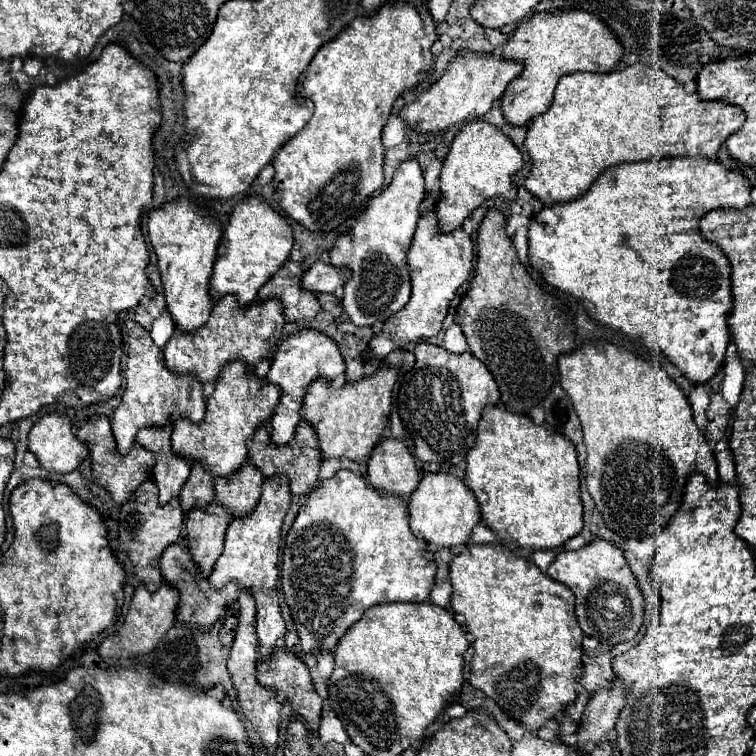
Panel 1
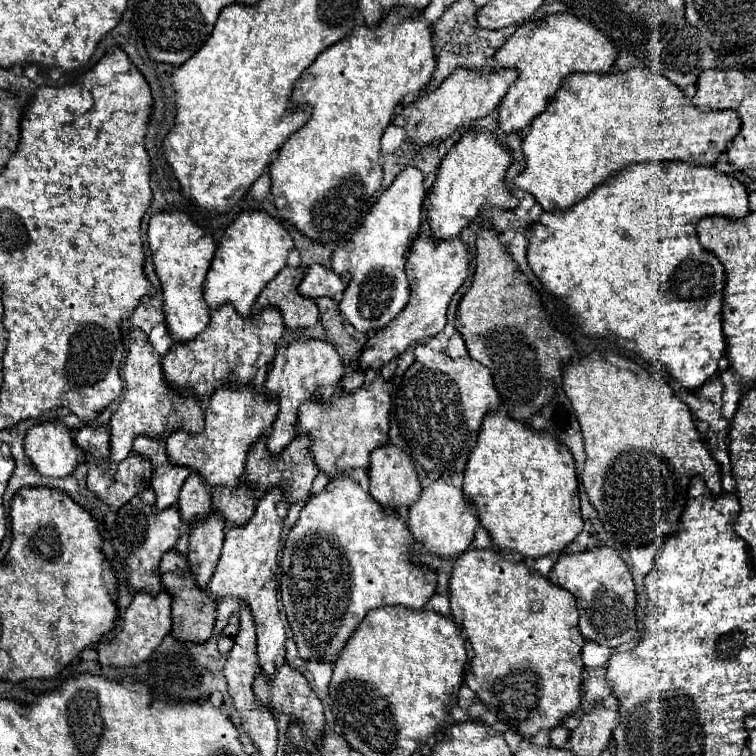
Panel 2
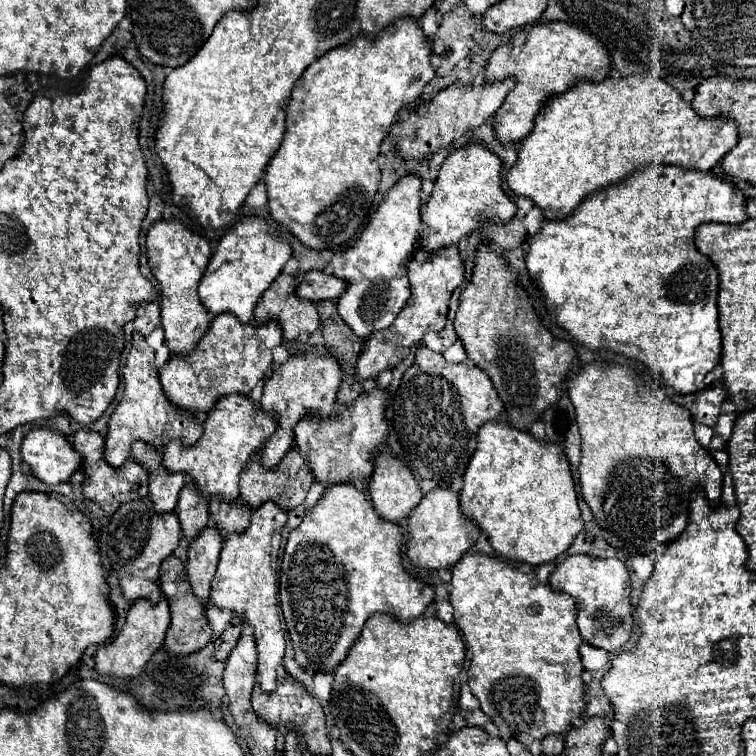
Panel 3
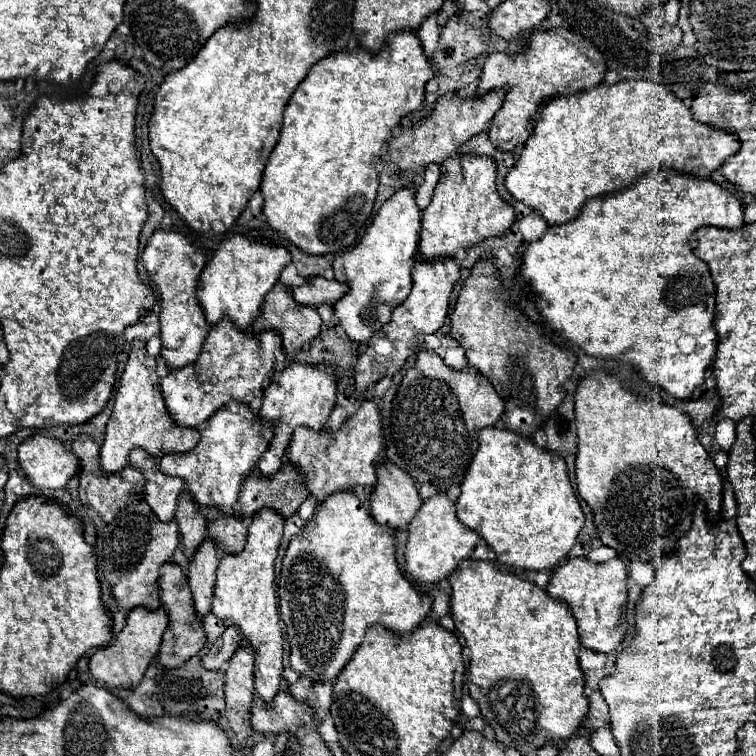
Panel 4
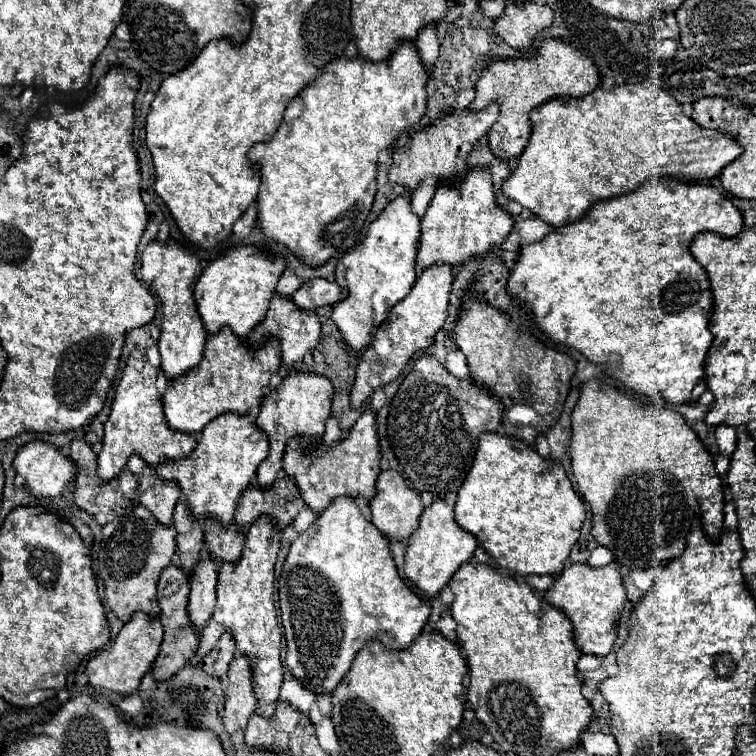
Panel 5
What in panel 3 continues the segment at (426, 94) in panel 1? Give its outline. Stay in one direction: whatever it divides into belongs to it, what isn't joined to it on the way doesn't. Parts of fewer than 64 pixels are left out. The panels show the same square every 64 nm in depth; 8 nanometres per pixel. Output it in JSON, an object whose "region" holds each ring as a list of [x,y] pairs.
{"region":[[[510,76],[508,80],[500,80],[494,84],[464,84],[460,80],[452,82],[450,86],[446,86],[444,90],[440,90],[426,106],[424,112],[410,112],[408,120],[404,122],[396,122],[390,128],[390,134],[398,138],[396,150],[404,156],[404,158],[428,158],[430,154],[438,152],[440,148],[450,148],[454,140],[458,140],[462,134],[466,134],[468,130],[478,128],[480,124],[484,124],[504,102],[506,92],[510,92],[510,88],[516,84],[516,80]]]}

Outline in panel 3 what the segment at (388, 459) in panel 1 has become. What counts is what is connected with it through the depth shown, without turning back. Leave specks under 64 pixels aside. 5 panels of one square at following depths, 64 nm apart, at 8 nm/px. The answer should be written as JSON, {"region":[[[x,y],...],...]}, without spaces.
{"region":[[[392,452],[376,454],[368,486],[376,512],[390,522],[402,522],[422,500],[412,470]]]}

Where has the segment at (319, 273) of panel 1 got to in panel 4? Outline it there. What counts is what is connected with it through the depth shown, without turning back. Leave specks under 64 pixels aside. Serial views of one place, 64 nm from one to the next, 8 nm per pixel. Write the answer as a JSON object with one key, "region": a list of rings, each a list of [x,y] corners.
{"region":[[[310,276],[306,282],[298,288],[292,290],[292,296],[298,304],[310,304],[310,306],[320,306],[322,302],[336,304],[346,292],[346,286],[340,284],[338,280],[326,280],[324,276]]]}

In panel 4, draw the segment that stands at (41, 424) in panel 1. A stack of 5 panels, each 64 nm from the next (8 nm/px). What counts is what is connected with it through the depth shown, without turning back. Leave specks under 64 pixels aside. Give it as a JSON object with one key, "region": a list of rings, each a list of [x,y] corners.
{"region":[[[48,434],[26,438],[18,446],[18,462],[36,488],[64,488],[78,472],[78,458]]]}

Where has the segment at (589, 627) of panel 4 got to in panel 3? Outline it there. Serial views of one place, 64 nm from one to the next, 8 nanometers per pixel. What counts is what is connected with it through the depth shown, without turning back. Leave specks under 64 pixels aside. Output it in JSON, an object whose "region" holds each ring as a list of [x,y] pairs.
{"region":[[[588,554],[566,556],[558,562],[556,570],[550,574],[548,584],[556,592],[566,592],[576,600],[578,606],[578,628],[584,642],[604,648],[608,652],[620,650],[622,644],[628,642],[634,626],[630,592],[632,582],[628,576],[628,568],[618,558],[594,558]]]}

